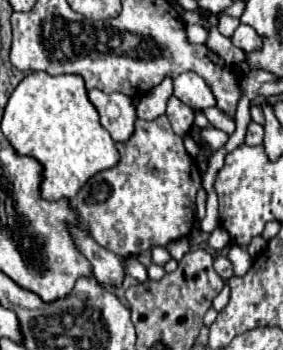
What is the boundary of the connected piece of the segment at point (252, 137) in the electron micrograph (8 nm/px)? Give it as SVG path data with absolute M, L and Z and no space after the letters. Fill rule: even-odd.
M251 122L249 128L247 128L245 144L247 144L247 146L259 146L259 144L263 144L263 126Z

